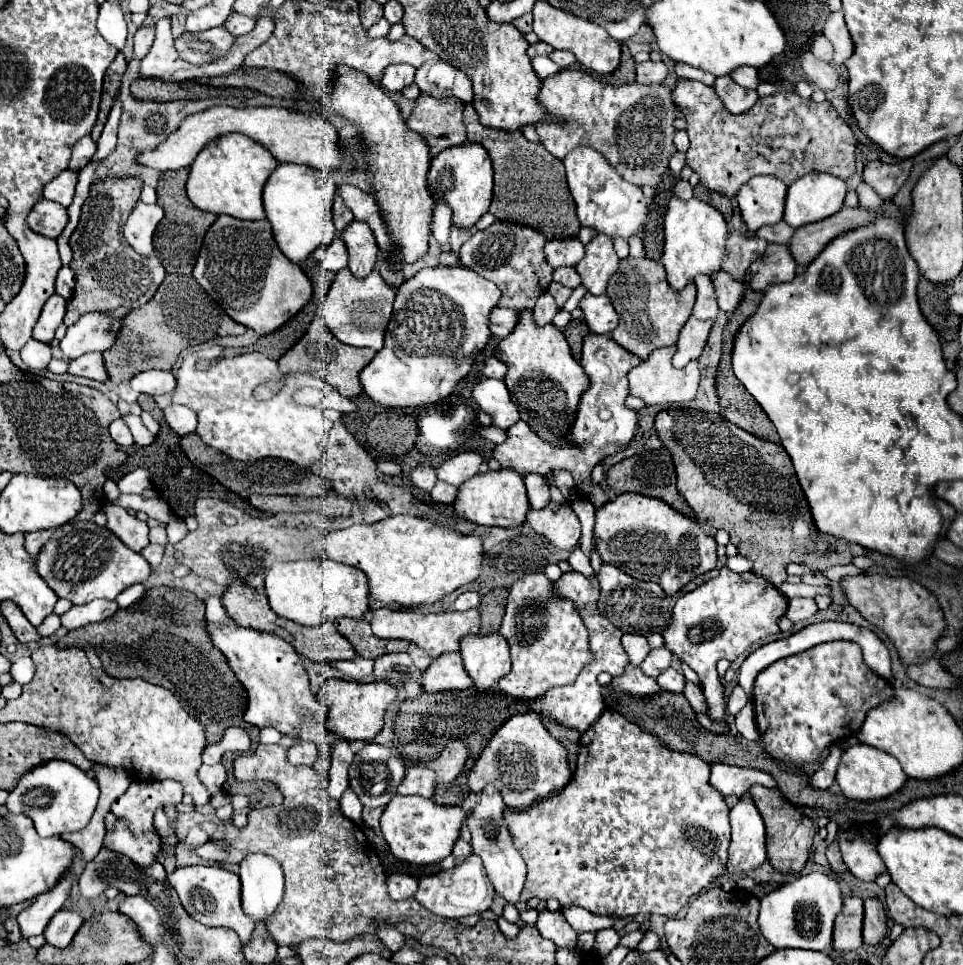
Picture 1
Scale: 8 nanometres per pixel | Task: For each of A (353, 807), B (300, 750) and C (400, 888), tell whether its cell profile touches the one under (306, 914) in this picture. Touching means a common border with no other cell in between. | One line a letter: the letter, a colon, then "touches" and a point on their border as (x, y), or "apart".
A: touches (346, 816)
B: touches (291, 763)
C: touches (387, 890)

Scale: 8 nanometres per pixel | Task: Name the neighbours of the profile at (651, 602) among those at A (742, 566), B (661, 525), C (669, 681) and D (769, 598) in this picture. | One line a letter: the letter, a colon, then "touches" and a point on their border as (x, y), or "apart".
A: apart
B: touches (637, 578)
C: apart
D: touches (671, 620)

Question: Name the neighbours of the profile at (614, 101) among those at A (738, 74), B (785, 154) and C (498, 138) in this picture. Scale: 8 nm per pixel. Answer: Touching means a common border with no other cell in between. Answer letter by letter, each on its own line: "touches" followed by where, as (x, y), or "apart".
A: apart
B: touches (674, 103)
C: touches (550, 152)

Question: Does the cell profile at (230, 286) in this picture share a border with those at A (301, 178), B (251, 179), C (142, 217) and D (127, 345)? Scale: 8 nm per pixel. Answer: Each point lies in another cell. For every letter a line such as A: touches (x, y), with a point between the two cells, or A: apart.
A: touches (277, 243)
B: touches (240, 218)
C: apart
D: touches (217, 303)

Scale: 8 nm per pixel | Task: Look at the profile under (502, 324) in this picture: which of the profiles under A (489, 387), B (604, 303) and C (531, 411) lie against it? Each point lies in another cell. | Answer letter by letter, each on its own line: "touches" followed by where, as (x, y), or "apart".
A: apart
B: apart
C: touches (514, 328)

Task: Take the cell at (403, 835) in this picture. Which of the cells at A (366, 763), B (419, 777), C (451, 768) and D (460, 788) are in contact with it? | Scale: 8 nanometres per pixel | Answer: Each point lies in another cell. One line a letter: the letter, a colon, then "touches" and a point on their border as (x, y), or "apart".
A: touches (390, 800)
B: touches (414, 795)
C: apart
D: touches (445, 804)

